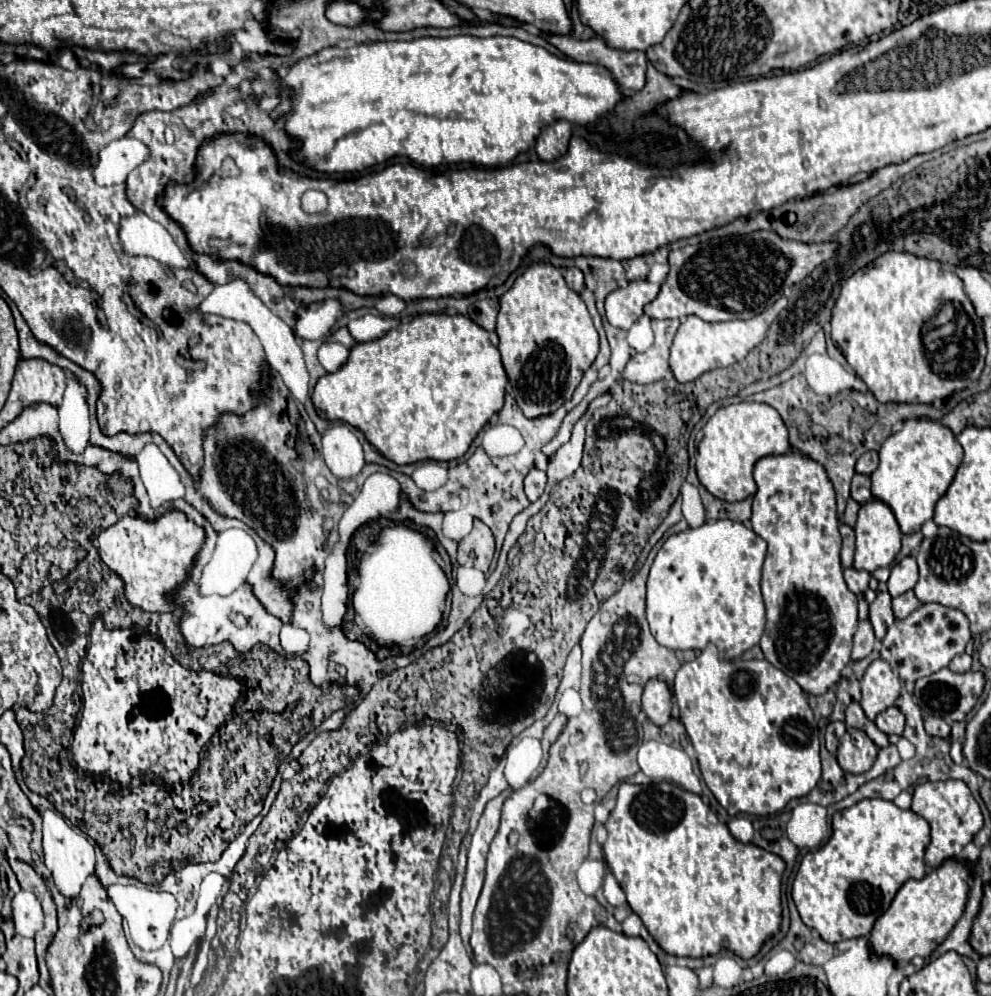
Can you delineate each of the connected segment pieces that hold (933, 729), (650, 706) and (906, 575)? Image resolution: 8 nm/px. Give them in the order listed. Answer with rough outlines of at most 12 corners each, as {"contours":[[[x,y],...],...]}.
{"contours":[[[929,716],[925,732],[937,738],[949,738],[951,726],[947,720]],[[645,684],[641,708],[657,726],[671,720],[671,690]],[[913,556],[891,568],[889,594],[895,598],[917,584]]]}

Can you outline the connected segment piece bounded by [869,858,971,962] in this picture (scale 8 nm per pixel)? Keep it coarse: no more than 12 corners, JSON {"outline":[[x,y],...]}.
{"outline":[[949,858],[907,880],[869,938],[927,958],[961,918],[971,870]]}

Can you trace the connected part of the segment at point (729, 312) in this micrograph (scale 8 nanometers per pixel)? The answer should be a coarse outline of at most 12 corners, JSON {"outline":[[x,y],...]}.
{"outline":[[773,230],[669,254],[649,318],[749,320],[837,244]]}

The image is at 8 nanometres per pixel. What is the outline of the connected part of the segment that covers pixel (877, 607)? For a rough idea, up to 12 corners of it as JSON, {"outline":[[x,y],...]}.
{"outline":[[877,592],[869,606],[869,620],[881,640],[895,616],[891,596]]}

